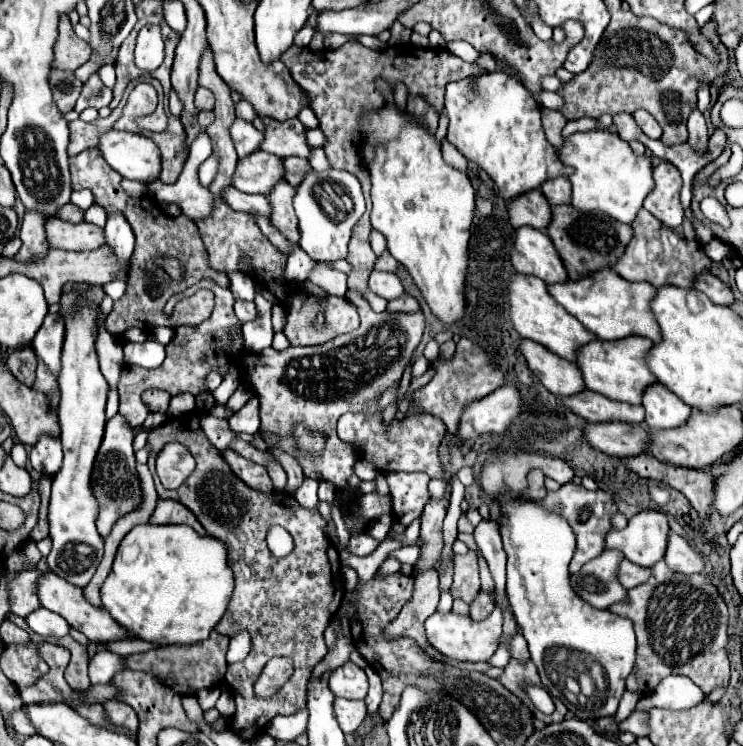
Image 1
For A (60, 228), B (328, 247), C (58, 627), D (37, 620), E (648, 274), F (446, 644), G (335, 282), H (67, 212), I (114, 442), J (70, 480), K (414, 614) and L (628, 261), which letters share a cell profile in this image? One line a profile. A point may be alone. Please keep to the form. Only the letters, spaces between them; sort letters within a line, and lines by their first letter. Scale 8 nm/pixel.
A
B
C D
E L
F
G
H
I
J
K

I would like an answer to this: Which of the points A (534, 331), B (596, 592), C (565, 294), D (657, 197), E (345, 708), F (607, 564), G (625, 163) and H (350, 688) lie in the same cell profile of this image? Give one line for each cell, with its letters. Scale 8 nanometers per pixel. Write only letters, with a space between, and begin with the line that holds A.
A
B F
C
D
E
G
H

